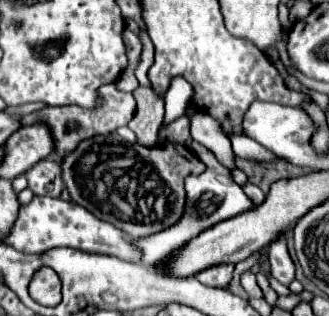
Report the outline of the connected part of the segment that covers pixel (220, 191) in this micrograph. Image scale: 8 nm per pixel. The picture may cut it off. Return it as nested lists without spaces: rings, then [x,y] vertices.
[[[194,141],[190,145],[190,149],[206,163],[206,171],[200,175],[190,175],[186,177],[186,193],[188,193],[188,201],[186,201],[186,211],[184,217],[170,229],[160,231],[156,235],[138,239],[136,245],[144,251],[142,255],[142,263],[146,263],[152,269],[160,269],[160,261],[164,261],[164,257],[172,251],[182,247],[184,243],[188,243],[192,237],[196,237],[200,231],[212,227],[214,223],[220,223],[228,217],[236,217],[236,213],[246,213],[248,209],[254,209],[256,205],[246,197],[244,189],[232,179],[232,173],[218,163],[218,159],[214,155],[210,155],[210,151],[206,151],[206,147],[198,141]]]

